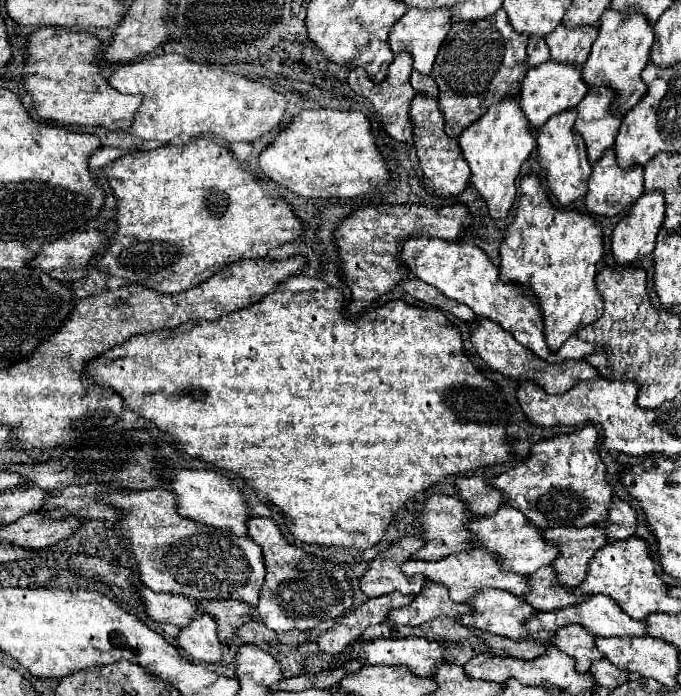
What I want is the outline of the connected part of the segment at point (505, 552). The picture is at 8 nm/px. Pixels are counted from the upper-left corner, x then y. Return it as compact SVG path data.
M502 506L496 514L492 516L482 516L476 518L474 522L468 524L470 530L478 536L478 544L490 552L496 552L502 558L502 568L512 570L516 574L534 574L542 566L550 566L554 558L558 558L558 548L546 538L542 538L542 530L538 530L520 510L512 506Z

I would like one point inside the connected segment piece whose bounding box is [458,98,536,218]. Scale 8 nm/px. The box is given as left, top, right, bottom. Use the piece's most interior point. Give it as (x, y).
(495, 146)

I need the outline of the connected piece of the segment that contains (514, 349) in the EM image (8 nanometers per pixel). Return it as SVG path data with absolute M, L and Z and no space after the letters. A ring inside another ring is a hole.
M478 318L472 324L472 342L474 342L480 358L492 370L498 370L498 372L506 374L508 378L514 378L520 382L532 380L538 386L542 386L548 394L562 394L562 392L570 390L572 386L576 386L580 380L594 380L600 376L600 372L594 366L590 366L586 360L564 360L562 364L548 364L548 362L540 360L536 354L532 354L520 342L516 342L508 330L502 330L502 326L496 326L488 318Z

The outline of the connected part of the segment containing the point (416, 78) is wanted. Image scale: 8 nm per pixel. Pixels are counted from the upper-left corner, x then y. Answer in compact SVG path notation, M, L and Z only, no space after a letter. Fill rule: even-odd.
M414 70L412 76L410 76L410 84L414 86L416 92L424 92L424 94L430 94L430 96L438 96L438 86L436 86L436 82L434 82L432 76L420 76Z

